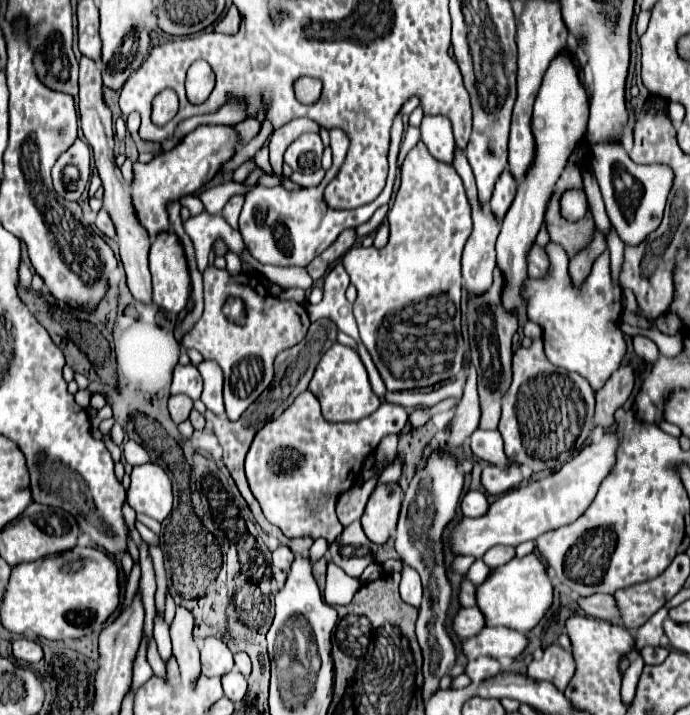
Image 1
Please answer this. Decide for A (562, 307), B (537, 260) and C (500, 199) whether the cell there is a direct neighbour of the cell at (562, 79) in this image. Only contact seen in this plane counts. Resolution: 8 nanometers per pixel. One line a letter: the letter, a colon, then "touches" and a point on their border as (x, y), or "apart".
A: touches (523, 289)
B: touches (526, 260)
C: touches (511, 203)

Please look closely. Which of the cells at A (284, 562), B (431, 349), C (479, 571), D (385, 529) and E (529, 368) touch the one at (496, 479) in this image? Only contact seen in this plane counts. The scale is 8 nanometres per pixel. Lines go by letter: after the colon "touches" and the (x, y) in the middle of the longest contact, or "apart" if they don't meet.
A: apart
B: apart
C: apart
D: apart
E: touches (516, 463)

